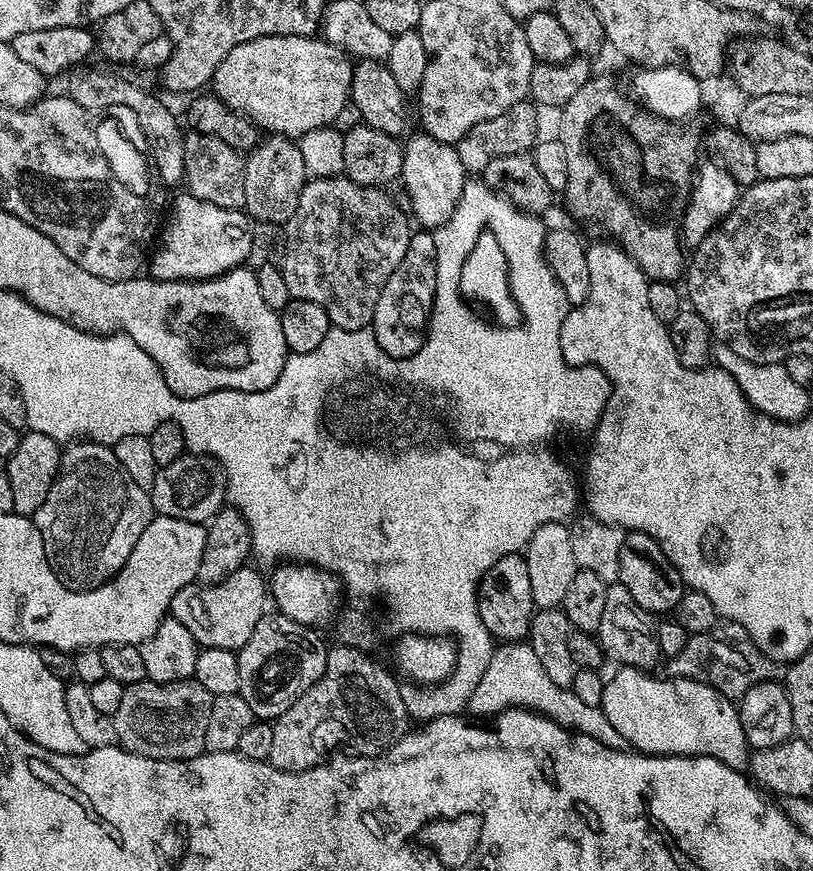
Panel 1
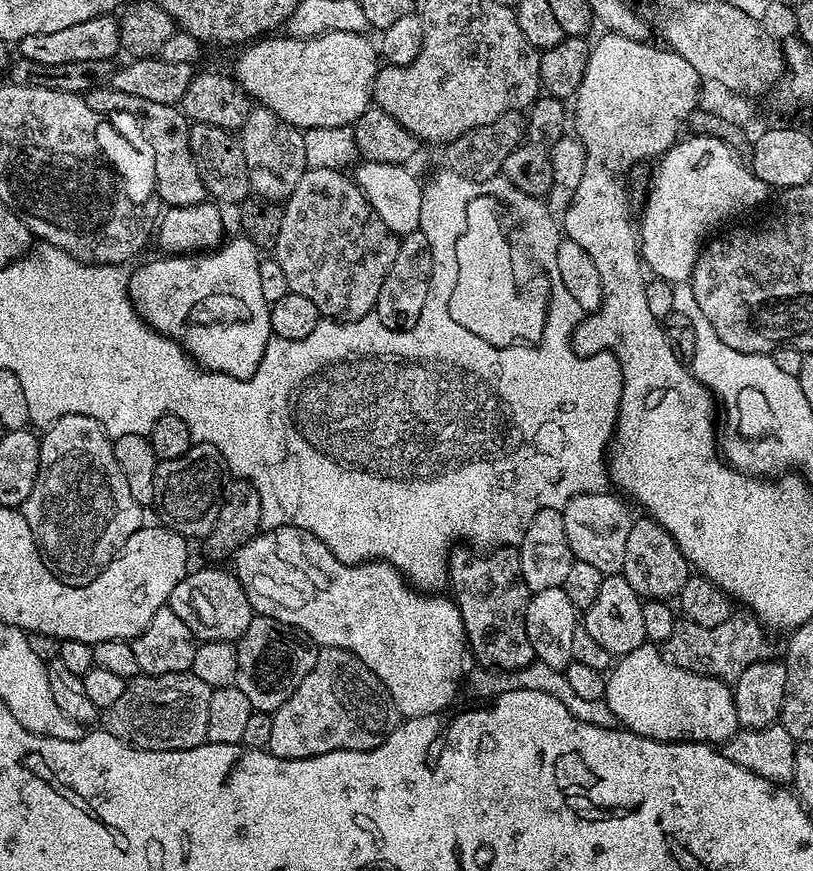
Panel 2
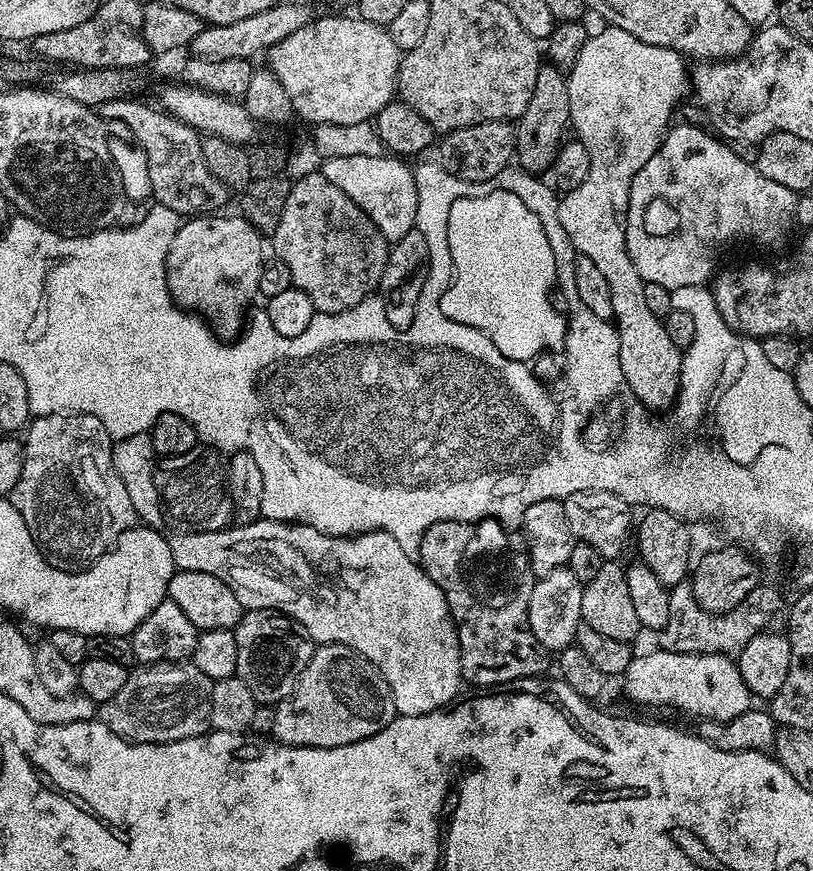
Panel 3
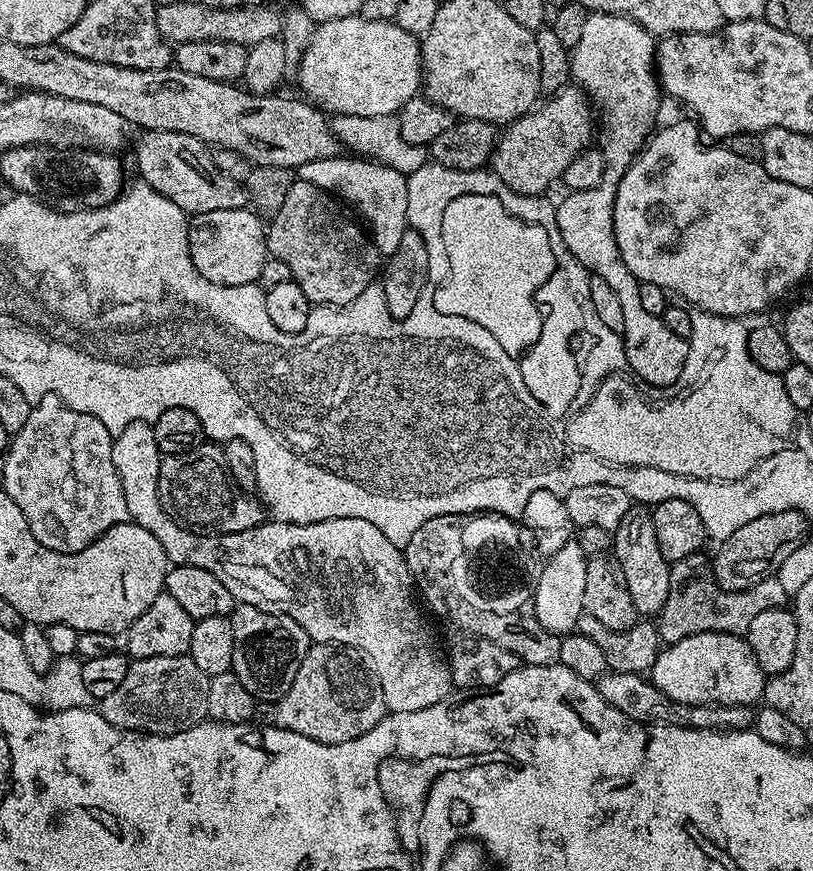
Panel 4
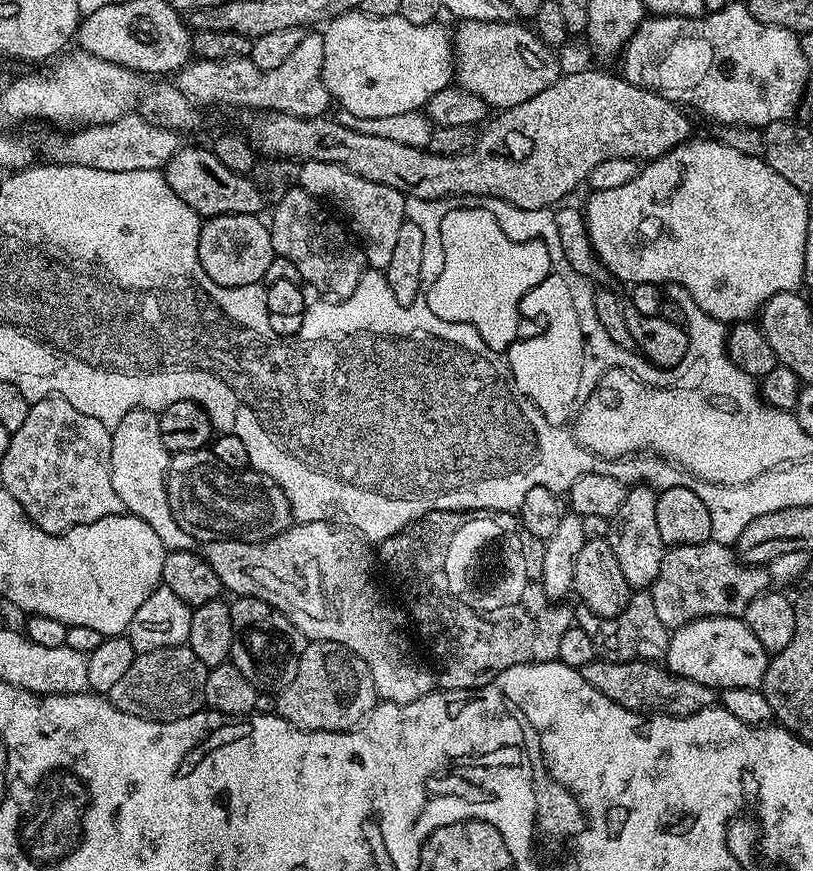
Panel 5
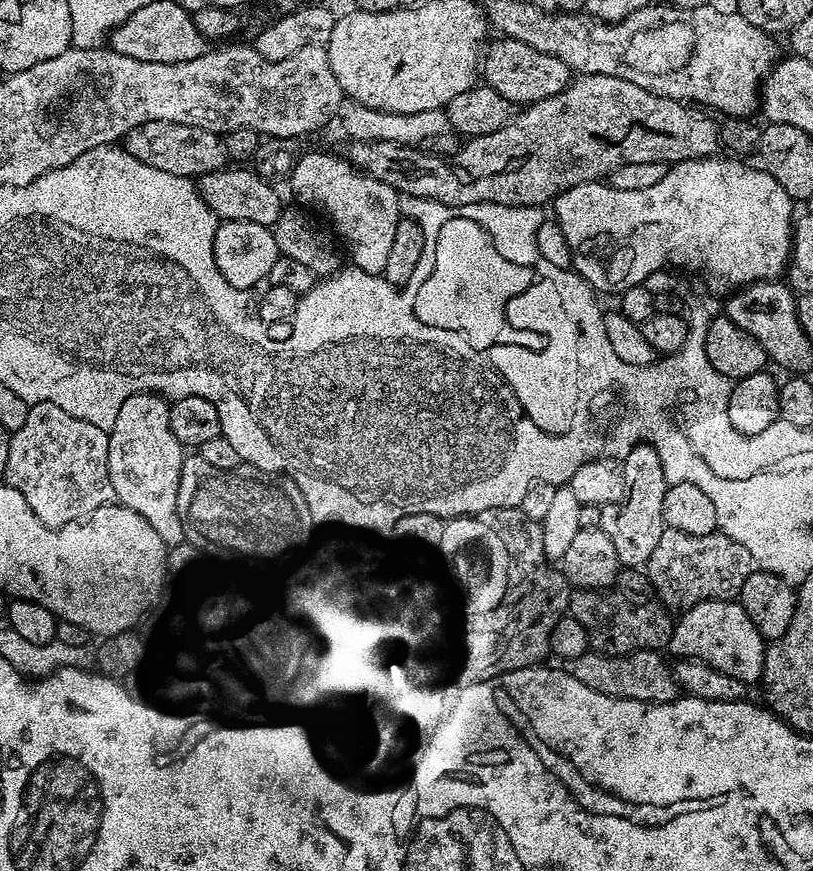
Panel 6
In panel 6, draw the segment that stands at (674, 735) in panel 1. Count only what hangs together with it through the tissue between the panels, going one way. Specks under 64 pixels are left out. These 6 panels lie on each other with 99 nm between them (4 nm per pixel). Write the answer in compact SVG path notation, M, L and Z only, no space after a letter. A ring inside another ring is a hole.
M736 600L698 602L698 606L679 613L668 643L673 657L706 662L714 666L714 670L722 670L722 674L741 680L745 686L752 686L763 677L765 647L766 641L754 622L750 622L750 614L746 614Z

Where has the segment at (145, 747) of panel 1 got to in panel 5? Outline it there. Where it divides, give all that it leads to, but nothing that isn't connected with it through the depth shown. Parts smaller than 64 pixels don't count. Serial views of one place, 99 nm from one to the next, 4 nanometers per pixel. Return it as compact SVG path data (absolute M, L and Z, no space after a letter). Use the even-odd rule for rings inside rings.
M172 645L169 648L152 650L149 653L136 655L130 662L130 670L114 685L114 690L106 693L112 704L126 714L134 714L138 718L146 718L154 722L174 722L178 718L190 718L190 714L205 711L208 694L208 670L198 658L194 658L194 650L185 645Z

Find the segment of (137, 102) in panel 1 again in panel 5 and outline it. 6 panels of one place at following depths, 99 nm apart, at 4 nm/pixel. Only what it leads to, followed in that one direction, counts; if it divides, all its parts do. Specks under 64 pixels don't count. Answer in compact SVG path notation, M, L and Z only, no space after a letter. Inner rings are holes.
M180 147L162 171L170 190L174 190L174 194L178 194L178 198L182 198L182 202L186 202L186 206L190 206L190 210L202 218L222 214L255 216L261 211L260 207L265 207L266 201L251 178L222 166L222 162L218 162L218 158L207 147Z

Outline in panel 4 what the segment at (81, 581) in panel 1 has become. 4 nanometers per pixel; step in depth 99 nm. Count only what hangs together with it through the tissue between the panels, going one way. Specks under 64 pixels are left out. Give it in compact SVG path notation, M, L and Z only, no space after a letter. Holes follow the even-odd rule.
M43 396L33 403L30 418L26 418L22 430L14 433L6 449L2 491L14 498L14 506L22 510L30 534L34 534L42 546L55 552L80 552L106 534L106 530L129 523L126 494L122 494L122 482L114 470L113 439L113 433L108 432L98 418L67 408L55 396Z

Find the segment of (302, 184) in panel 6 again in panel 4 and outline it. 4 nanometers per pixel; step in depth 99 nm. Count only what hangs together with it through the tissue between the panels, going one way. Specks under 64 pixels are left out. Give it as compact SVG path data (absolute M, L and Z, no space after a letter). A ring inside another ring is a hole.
M341 154L334 158L318 158L314 162L306 162L298 169L298 178L339 198L349 209L356 208L355 215L366 225L381 257L387 258L396 253L402 242L402 234L410 226L408 178L405 173L355 154Z

